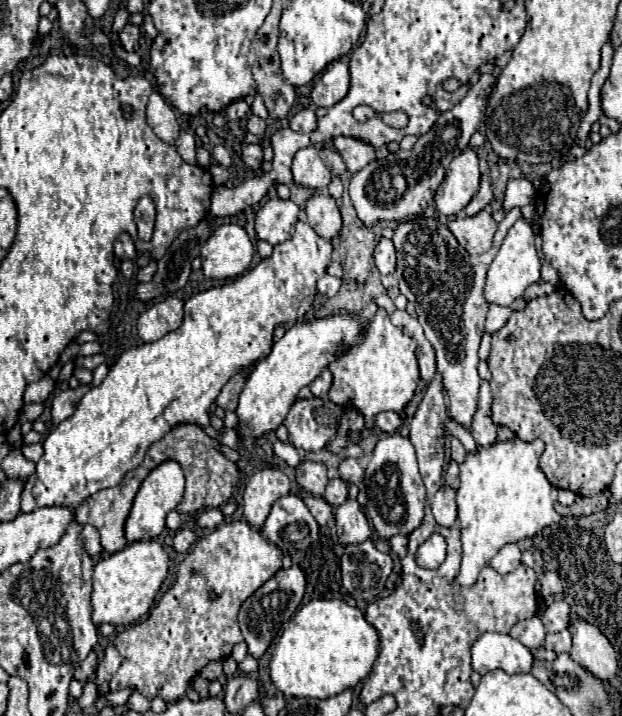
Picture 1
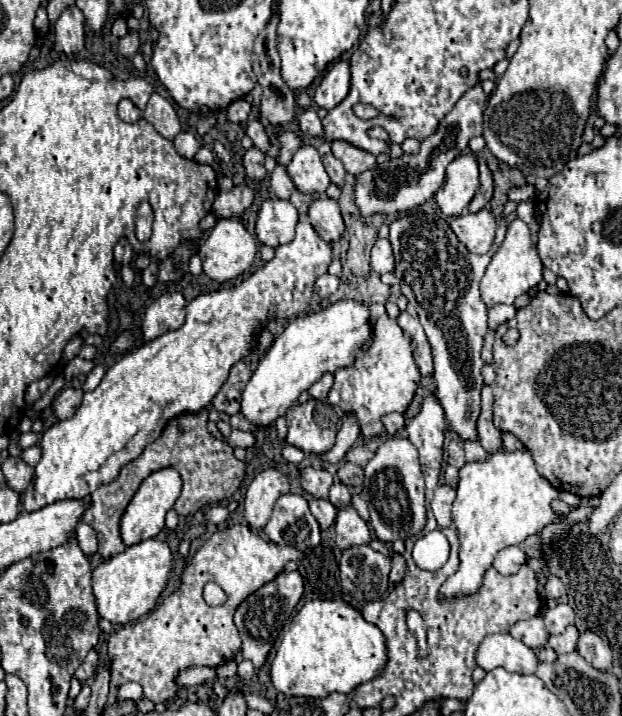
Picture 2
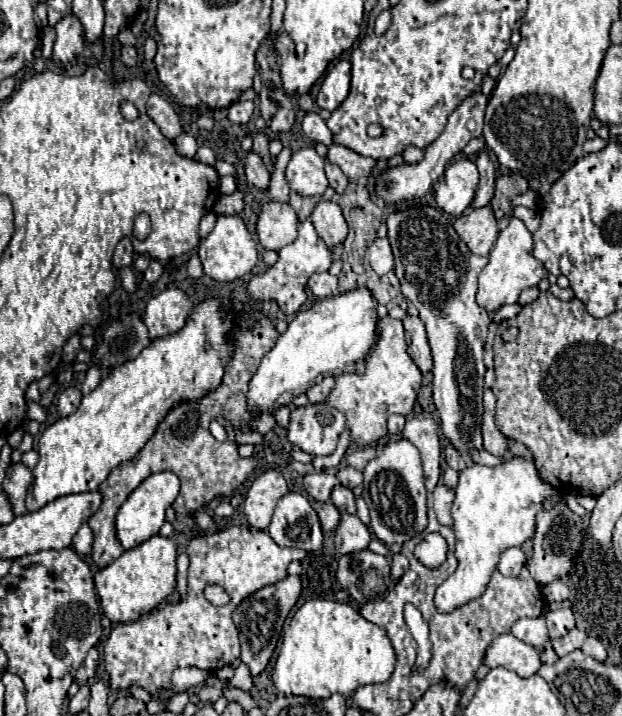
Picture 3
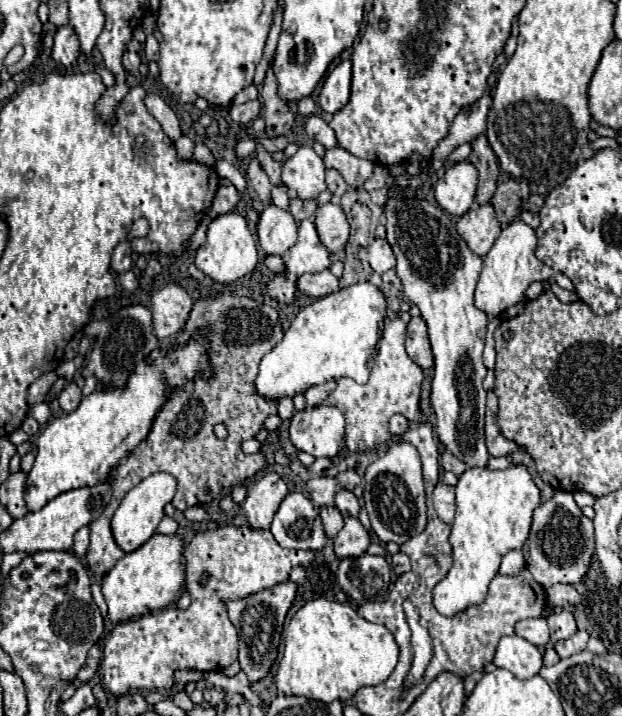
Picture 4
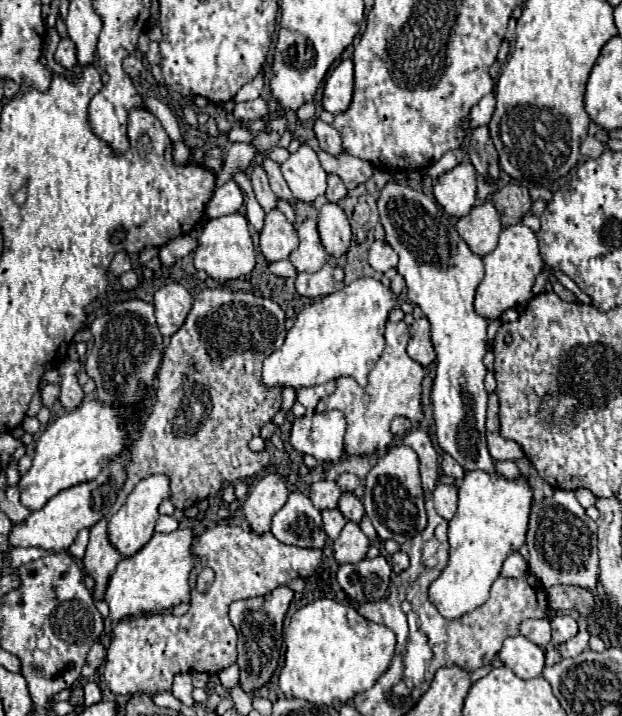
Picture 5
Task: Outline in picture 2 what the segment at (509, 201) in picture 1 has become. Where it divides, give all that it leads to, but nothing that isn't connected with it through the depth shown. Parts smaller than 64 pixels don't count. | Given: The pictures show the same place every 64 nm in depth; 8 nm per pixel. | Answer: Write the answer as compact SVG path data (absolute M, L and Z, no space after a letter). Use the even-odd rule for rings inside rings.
M526 184L522 188L512 188L510 194L508 194L508 198L516 200L516 202L532 202L534 200L534 192L536 192L536 188L530 186L530 184Z

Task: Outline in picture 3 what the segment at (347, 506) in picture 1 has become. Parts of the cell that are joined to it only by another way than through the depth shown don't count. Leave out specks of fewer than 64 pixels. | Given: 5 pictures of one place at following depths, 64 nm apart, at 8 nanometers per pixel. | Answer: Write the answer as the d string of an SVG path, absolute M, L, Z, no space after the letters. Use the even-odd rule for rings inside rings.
M342 514L340 526L334 534L336 542L336 552L338 554L348 554L348 552L360 552L368 548L370 544L370 532L368 528L360 522L358 516L354 514Z

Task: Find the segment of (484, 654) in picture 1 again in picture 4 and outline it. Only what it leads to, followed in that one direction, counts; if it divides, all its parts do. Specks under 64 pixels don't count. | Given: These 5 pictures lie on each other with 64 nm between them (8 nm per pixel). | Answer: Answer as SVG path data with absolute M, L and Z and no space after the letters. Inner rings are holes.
M504 636L496 648L494 664L510 670L520 680L532 678L542 668L542 652L520 636Z

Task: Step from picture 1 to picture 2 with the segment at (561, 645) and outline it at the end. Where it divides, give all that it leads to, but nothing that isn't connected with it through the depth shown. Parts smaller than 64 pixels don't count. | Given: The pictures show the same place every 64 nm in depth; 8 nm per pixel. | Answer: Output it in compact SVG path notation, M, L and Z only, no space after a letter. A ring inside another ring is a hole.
M570 626L564 634L552 636L550 638L550 646L554 648L556 654L566 654L566 652L576 650L576 640L578 640L578 630L574 626Z

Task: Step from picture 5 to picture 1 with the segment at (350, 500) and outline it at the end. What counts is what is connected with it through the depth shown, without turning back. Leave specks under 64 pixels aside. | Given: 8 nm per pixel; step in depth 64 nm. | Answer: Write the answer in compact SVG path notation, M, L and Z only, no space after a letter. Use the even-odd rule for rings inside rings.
M332 478L330 484L328 484L328 488L326 488L326 492L324 492L324 500L328 504L332 504L334 508L338 508L340 504L344 504L346 498L348 498L348 486L346 486L346 482L340 480L340 478Z

